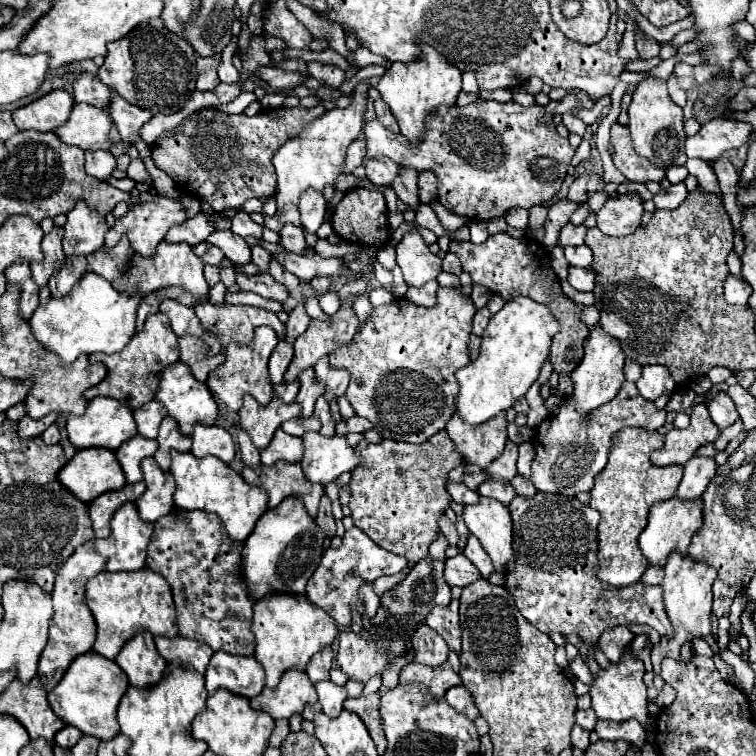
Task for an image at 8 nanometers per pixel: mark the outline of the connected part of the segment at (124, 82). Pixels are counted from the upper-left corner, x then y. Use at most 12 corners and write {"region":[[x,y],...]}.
{"region":[[159,20],[109,42],[99,78],[153,114],[195,92],[195,50]]}

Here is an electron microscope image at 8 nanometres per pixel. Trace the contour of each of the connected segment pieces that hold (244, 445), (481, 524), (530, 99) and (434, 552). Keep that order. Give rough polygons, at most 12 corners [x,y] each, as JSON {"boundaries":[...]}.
{"boundaries":[[[239,432],[237,442],[241,448],[243,464],[257,466],[259,450],[253,446],[249,434]],[[491,498],[463,506],[469,532],[495,572],[515,558],[509,508]],[[523,88],[513,90],[512,100],[525,107],[536,103]],[[439,532],[429,546],[433,560],[445,558],[449,546],[447,538]]]}

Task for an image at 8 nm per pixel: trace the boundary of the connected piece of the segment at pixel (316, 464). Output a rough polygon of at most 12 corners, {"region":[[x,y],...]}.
{"region":[[305,432],[301,466],[325,486],[359,462],[345,436]]}

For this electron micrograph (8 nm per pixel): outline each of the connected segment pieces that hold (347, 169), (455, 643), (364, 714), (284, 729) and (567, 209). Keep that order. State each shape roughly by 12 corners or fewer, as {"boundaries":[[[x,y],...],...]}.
{"boundaries":[[[365,134],[349,146],[343,172],[351,174],[365,156]],[[459,600],[425,618],[451,650],[461,652]],[[379,694],[347,698],[343,708],[361,716],[377,752],[385,740]],[[277,720],[269,746],[279,748],[287,738],[289,722]],[[559,200],[549,206],[543,246],[557,246],[559,230],[579,204]]]}

